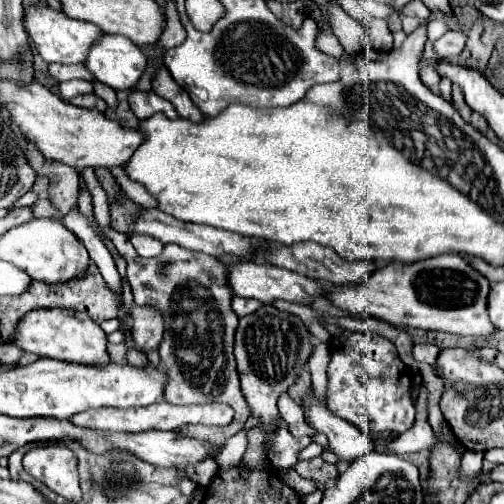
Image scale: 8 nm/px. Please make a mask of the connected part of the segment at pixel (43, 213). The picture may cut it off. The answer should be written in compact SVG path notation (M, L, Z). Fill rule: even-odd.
M45 198L45 200L37 200L33 204L33 214L35 218L55 218L55 220L61 220L63 214Z

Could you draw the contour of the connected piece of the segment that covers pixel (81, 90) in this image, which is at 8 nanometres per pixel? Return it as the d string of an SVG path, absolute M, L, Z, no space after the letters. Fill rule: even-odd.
M71 80L71 82L61 82L59 90L61 90L61 96L65 100L71 100L71 98L81 96L81 94L91 94L93 92L93 84L85 82L85 80Z

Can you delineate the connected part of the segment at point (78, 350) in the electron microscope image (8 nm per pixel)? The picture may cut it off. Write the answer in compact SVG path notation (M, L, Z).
M61 308L31 310L31 314L27 314L23 322L19 322L19 330L15 330L15 338L11 338L11 342L25 352L33 352L45 358L91 366L109 364L105 332L83 312L71 312Z

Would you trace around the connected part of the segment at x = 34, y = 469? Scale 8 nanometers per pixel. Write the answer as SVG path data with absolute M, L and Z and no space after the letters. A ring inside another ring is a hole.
M37 446L23 456L23 468L49 490L67 498L69 502L79 502L79 474L77 458L67 446Z

